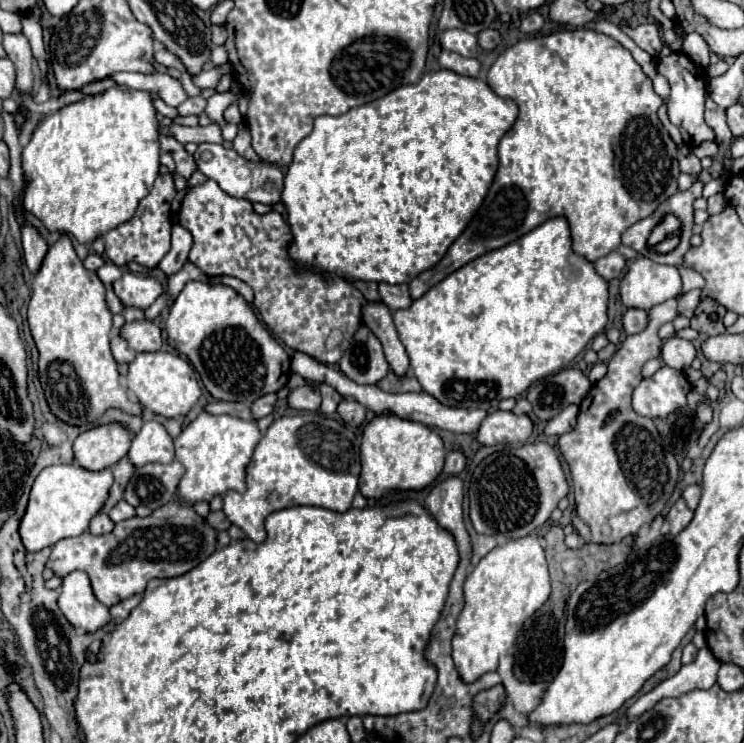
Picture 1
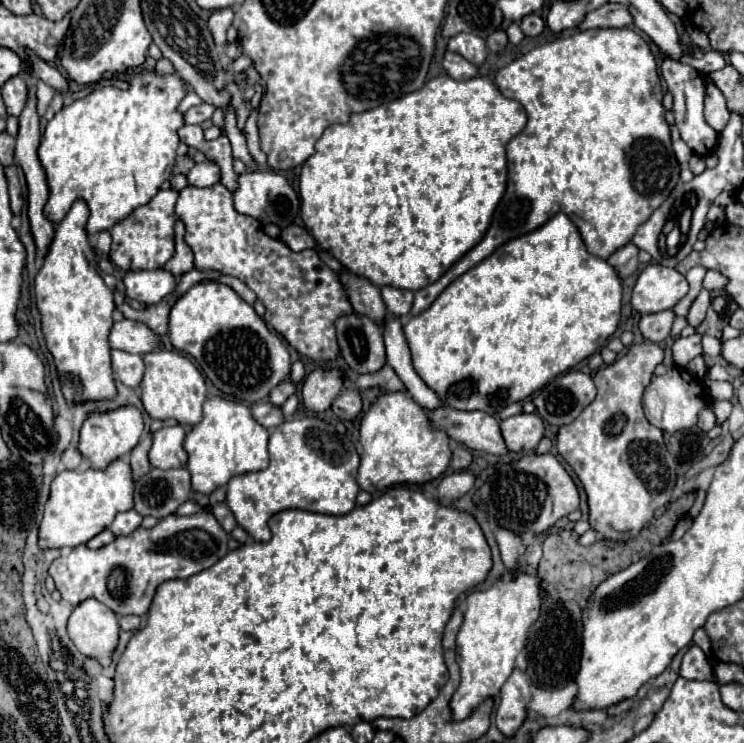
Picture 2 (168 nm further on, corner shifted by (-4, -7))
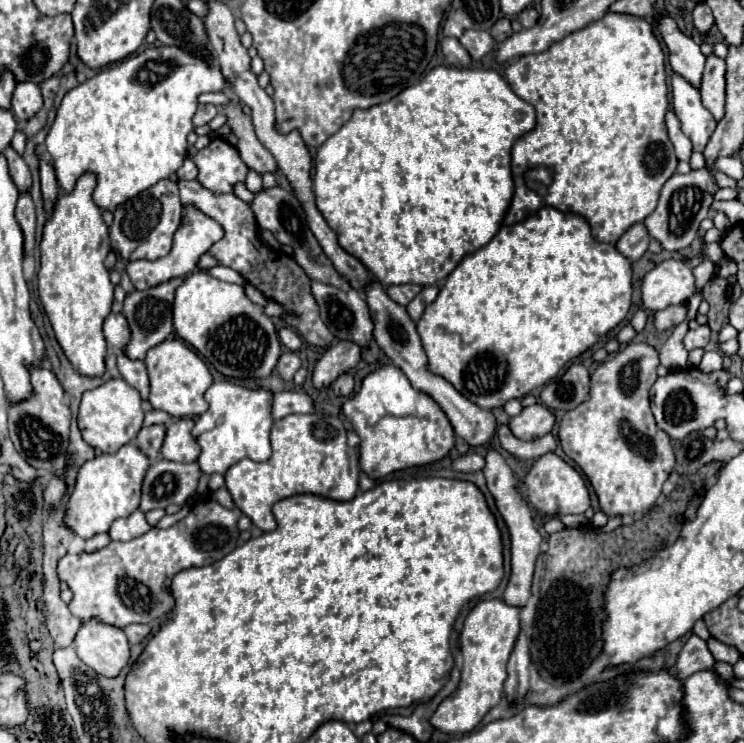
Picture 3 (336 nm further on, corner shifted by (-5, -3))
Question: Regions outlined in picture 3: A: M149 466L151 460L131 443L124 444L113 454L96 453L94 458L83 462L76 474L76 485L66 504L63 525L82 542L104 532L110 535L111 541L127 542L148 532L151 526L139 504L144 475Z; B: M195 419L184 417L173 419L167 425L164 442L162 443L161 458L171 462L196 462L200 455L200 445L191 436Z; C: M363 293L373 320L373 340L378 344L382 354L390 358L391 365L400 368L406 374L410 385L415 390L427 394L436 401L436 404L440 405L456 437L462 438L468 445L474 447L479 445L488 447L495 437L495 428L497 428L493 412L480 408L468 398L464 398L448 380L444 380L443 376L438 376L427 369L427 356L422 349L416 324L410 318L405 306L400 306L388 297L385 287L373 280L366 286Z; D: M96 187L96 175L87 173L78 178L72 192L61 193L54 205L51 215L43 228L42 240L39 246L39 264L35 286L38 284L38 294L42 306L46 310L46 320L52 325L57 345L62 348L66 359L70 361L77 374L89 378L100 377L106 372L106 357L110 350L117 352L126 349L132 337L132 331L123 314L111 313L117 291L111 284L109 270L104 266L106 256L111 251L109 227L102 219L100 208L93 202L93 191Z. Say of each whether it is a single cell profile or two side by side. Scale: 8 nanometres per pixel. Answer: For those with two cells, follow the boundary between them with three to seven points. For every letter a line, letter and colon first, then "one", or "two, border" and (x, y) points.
A: two, border (138, 509), (134, 509), (128, 515), (118, 517), (109, 526), (108, 532)
B: one
C: one
D: two, border (111, 313), (102, 325), (103, 337), (108, 348)

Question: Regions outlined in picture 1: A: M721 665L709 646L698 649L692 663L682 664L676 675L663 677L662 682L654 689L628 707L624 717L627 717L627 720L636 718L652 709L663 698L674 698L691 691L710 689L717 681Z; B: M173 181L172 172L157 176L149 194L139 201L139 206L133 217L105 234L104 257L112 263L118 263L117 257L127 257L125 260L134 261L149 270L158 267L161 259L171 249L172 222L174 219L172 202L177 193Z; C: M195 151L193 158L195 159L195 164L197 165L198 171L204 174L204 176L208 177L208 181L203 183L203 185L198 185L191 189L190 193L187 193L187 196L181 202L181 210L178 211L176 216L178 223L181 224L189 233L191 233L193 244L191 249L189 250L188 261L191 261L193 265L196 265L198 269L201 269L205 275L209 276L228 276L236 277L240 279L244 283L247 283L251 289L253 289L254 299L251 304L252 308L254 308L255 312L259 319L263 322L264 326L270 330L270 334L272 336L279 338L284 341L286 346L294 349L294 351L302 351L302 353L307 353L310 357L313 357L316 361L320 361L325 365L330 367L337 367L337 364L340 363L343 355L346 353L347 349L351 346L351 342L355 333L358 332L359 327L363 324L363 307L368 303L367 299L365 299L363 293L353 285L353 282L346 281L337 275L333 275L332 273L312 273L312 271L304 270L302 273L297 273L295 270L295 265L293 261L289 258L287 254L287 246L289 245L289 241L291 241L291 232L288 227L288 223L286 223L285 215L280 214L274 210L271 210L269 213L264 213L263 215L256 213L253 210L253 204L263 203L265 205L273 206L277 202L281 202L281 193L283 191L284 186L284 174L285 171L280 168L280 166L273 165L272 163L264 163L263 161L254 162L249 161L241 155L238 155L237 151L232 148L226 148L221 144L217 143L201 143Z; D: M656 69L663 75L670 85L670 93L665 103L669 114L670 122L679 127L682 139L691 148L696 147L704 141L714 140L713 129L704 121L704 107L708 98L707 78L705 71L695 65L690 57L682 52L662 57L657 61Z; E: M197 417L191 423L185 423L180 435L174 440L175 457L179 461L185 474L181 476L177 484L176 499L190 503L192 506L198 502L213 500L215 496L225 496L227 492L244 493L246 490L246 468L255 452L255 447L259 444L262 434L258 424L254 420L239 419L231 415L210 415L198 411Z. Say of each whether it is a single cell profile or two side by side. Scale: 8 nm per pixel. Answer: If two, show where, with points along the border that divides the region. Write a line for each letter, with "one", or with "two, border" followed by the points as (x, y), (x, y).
A: one
B: one
C: two, border (208, 179), (214, 180), (228, 194), (246, 198), (252, 204)
D: one
E: one

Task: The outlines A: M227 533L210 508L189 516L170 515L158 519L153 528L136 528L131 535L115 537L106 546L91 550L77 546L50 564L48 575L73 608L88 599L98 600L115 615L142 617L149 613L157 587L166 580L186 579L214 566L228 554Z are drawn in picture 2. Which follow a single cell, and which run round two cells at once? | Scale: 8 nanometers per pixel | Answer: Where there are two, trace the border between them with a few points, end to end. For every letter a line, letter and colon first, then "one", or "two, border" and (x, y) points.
A: one

